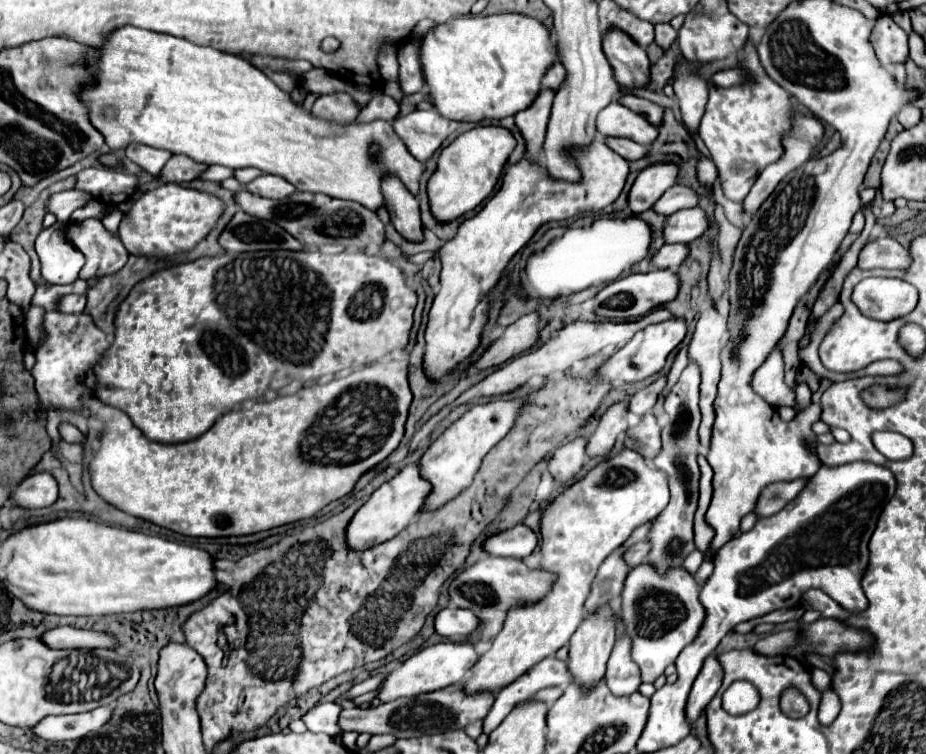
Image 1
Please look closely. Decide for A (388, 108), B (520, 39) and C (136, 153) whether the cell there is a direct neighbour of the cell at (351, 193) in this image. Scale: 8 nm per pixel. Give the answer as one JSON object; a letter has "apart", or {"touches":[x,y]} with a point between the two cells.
{"A":{"touches":[377,119]},"B":{"touches":[446,117]},"C":{"touches":[151,146]}}

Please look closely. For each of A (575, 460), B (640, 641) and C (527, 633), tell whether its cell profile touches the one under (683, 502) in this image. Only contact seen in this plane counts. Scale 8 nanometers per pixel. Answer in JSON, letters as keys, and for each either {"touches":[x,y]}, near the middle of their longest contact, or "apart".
{"A":"apart","B":{"touches":[660,568]},"C":{"touches":[667,486]}}

